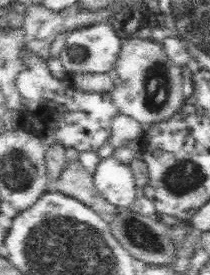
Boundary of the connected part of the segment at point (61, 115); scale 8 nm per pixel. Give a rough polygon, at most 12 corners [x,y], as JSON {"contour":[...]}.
{"contour":[[37,57],[16,77],[21,127],[46,149],[100,153],[111,92],[68,85]]}

